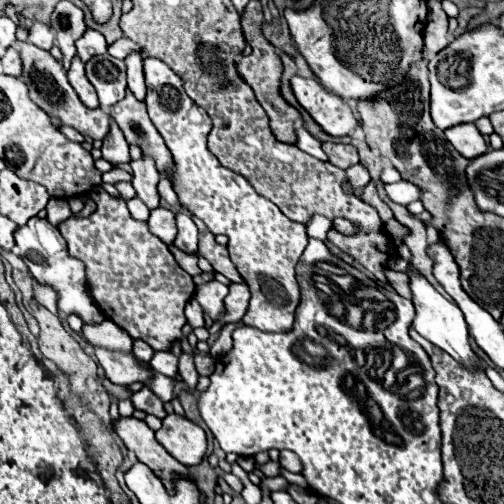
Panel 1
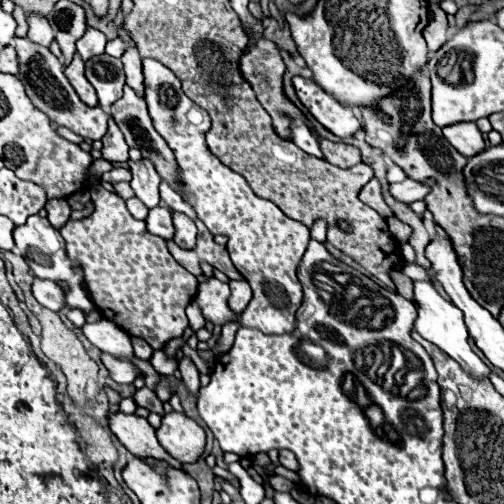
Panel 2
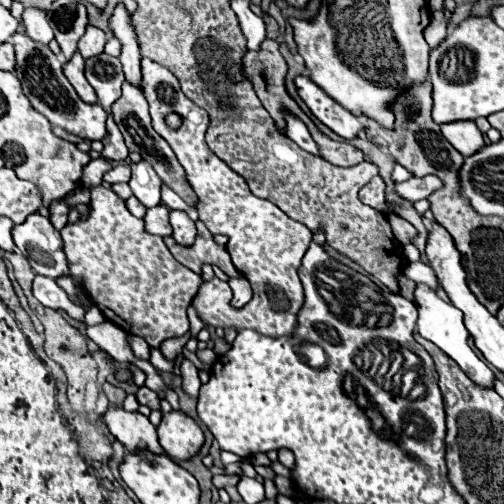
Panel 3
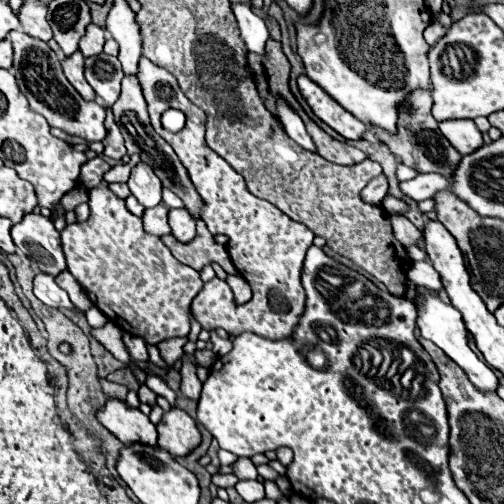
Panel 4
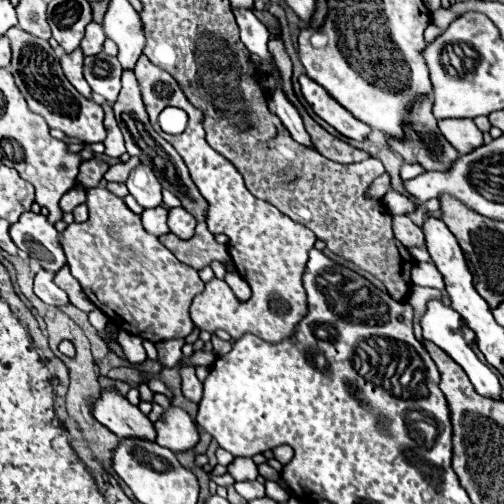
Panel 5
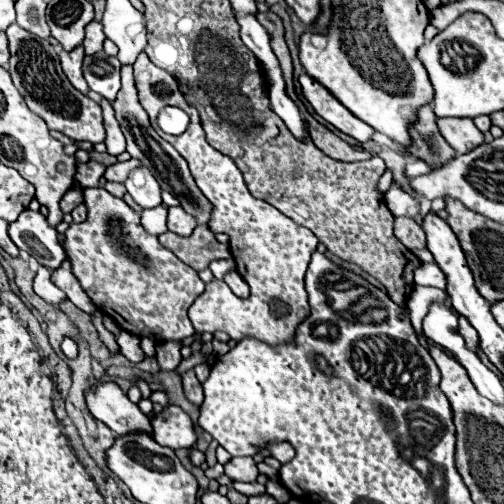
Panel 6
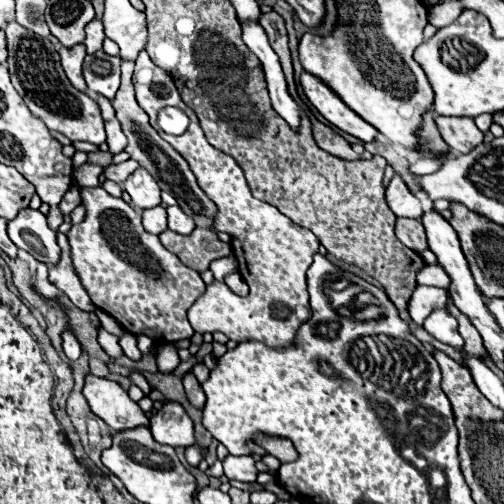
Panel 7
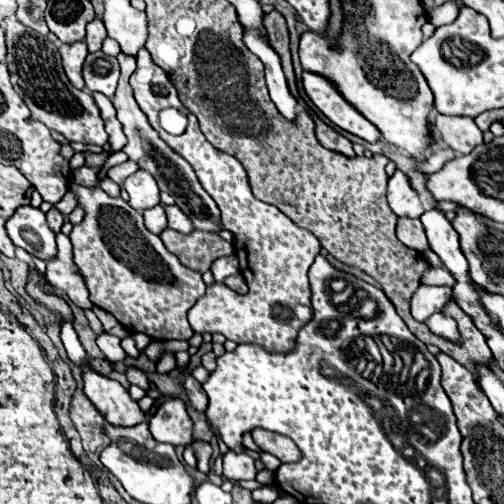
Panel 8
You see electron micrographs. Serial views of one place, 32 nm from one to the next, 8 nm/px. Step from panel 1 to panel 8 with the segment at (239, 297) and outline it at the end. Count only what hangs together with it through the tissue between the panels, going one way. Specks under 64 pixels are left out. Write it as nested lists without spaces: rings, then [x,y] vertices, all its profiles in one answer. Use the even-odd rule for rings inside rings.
[[[242,274],[230,276],[228,280],[224,280],[224,284],[226,284],[226,286],[230,286],[230,288],[232,288],[234,292],[238,292],[238,294],[246,294],[246,292],[248,292],[248,286],[246,286],[246,282],[244,282]]]

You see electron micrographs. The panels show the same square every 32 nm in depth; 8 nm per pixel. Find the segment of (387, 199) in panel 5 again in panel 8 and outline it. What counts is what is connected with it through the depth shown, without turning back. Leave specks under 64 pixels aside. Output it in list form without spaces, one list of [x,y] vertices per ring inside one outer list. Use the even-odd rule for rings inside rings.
[[[396,172],[388,180],[388,194],[386,196],[388,196],[388,204],[396,216],[420,218],[424,214],[418,194],[410,188],[408,178],[402,172]]]

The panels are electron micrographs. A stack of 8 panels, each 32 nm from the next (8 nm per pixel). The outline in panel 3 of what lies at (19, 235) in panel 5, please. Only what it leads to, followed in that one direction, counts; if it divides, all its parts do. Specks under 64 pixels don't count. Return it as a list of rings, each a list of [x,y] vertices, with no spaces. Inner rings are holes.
[[[30,214],[24,224],[14,226],[12,236],[14,236],[14,242],[16,242],[18,250],[30,260],[30,266],[32,266],[32,270],[34,270],[36,274],[48,276],[48,278],[52,278],[52,280],[62,278],[62,276],[70,276],[70,278],[74,280],[74,284],[76,284],[76,296],[70,298],[70,300],[72,300],[74,304],[84,306],[84,308],[90,308],[90,306],[92,306],[92,302],[88,300],[88,296],[86,296],[86,292],[84,292],[80,280],[70,274],[70,264],[68,264],[68,260],[66,260],[66,256],[64,256],[60,232],[50,224],[48,218],[44,218],[44,216],[40,216],[40,214]]]

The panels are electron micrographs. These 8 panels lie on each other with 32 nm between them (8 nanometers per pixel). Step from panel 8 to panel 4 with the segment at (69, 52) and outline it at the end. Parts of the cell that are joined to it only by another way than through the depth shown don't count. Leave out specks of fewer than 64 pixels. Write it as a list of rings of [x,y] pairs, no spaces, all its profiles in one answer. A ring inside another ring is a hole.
[[[74,52],[72,56],[68,56],[64,62],[62,62],[62,68],[64,68],[64,74],[68,78],[68,82],[78,90],[78,94],[84,98],[84,100],[94,100],[96,94],[92,92],[90,84],[86,82],[84,78],[84,56],[82,52]]]

